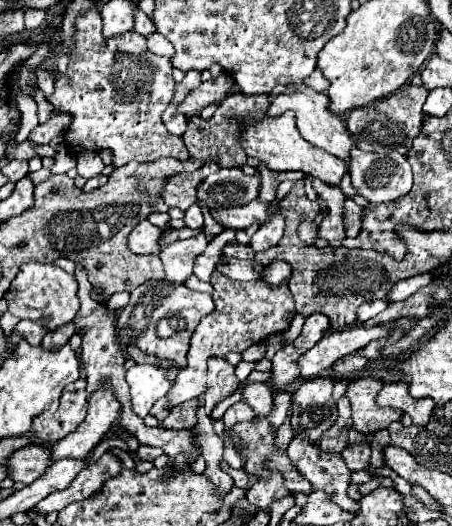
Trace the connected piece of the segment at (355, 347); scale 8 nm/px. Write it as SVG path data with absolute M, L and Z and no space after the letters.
M360 325L346 329L346 331L336 331L332 335L326 335L308 353L304 353L298 359L300 375L304 379L316 377L320 371L332 367L336 359L356 353L356 351L364 349L370 341L376 341L376 339L382 339L388 335L390 335L390 327L366 329Z

